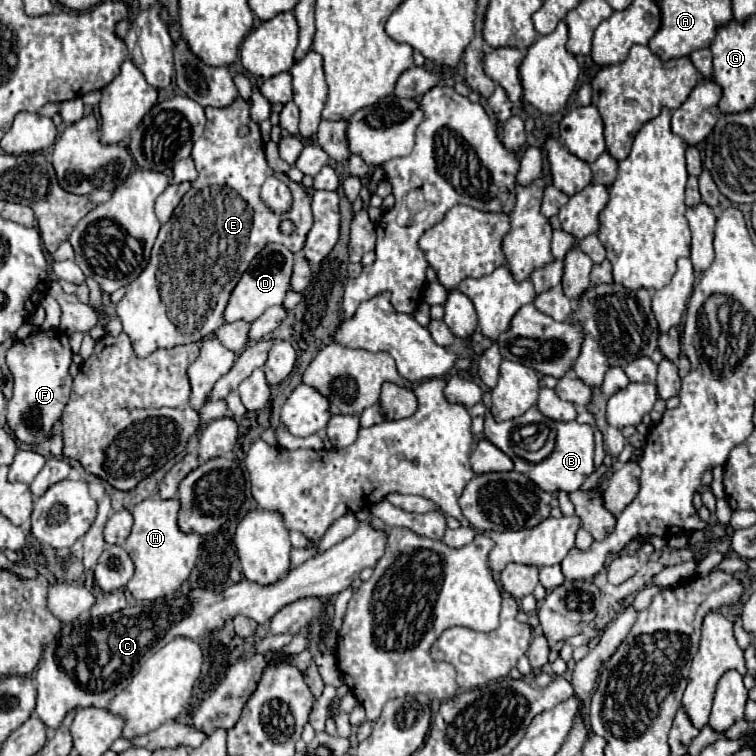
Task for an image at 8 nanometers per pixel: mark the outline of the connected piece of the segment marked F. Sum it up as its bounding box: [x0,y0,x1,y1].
[7,330,73,444]

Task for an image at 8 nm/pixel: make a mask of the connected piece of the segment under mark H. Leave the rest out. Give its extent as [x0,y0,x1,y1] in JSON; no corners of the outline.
[123,496,201,600]

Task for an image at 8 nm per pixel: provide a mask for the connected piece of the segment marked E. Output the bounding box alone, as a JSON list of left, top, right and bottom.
[117,96,313,356]

